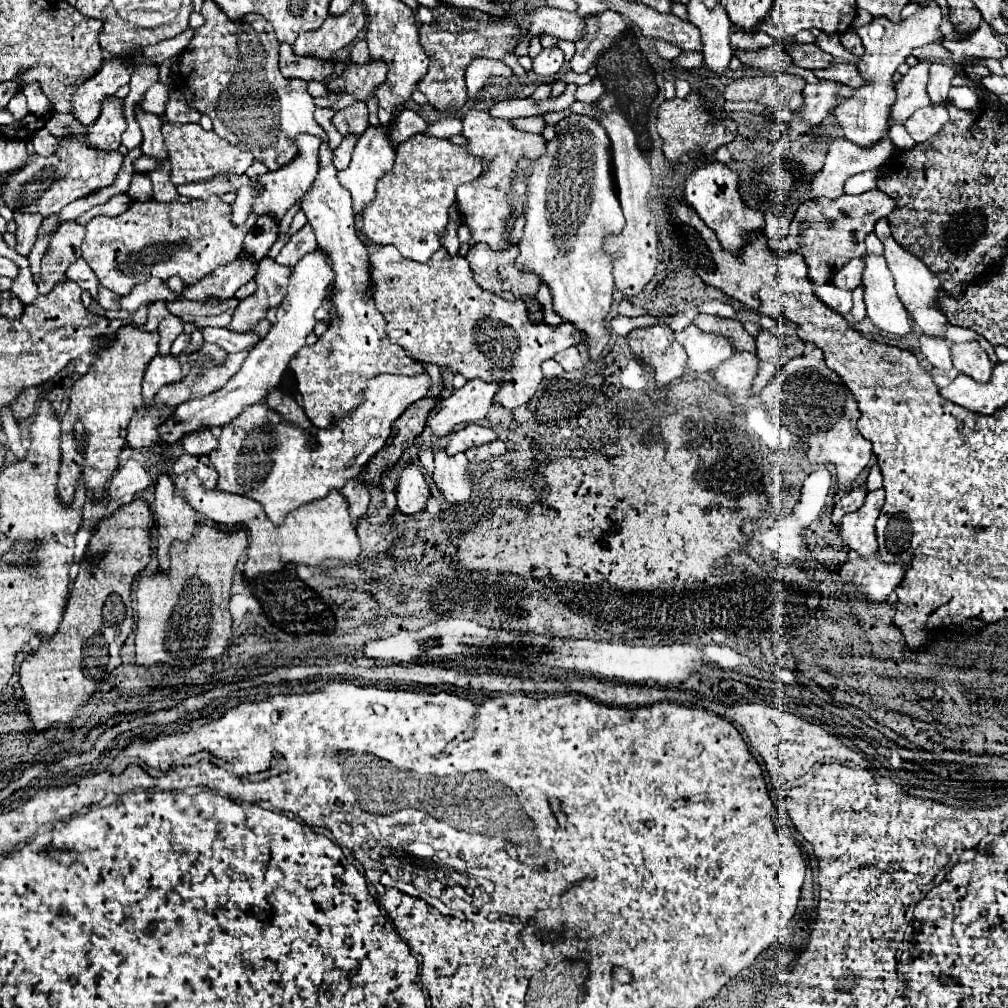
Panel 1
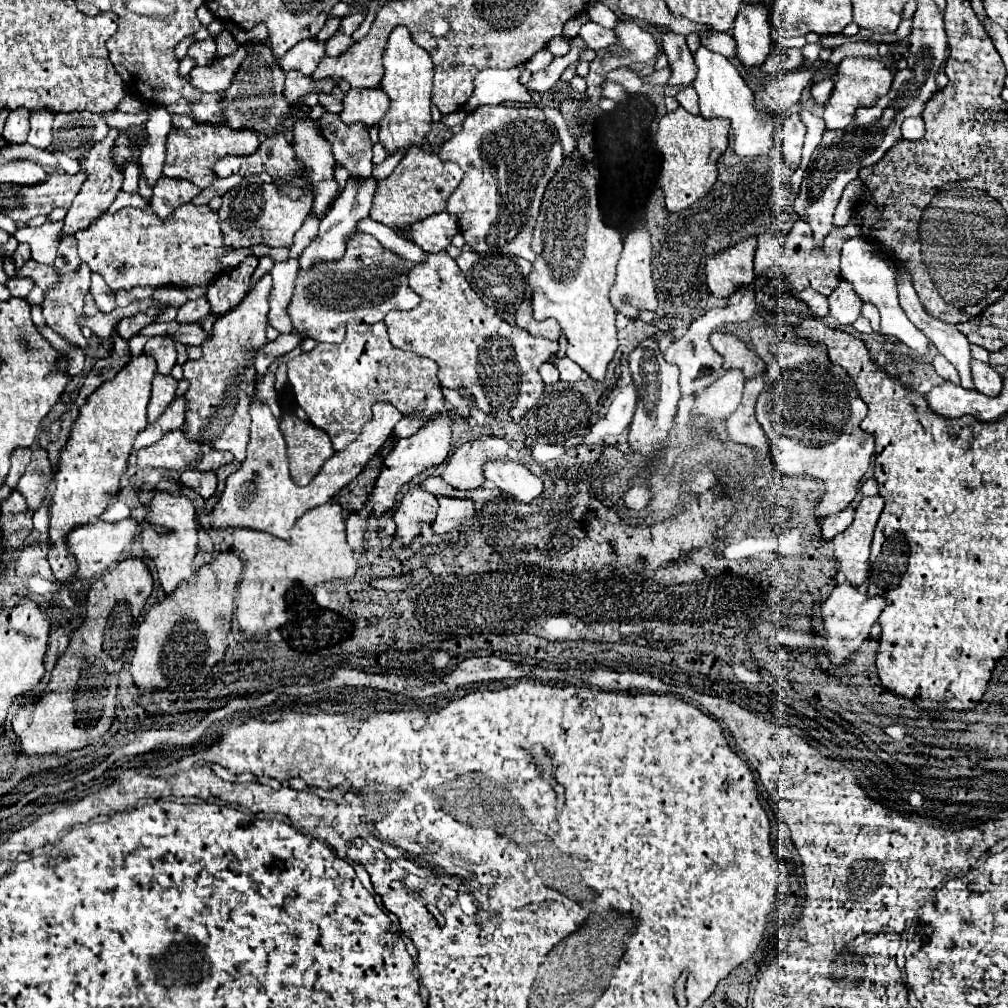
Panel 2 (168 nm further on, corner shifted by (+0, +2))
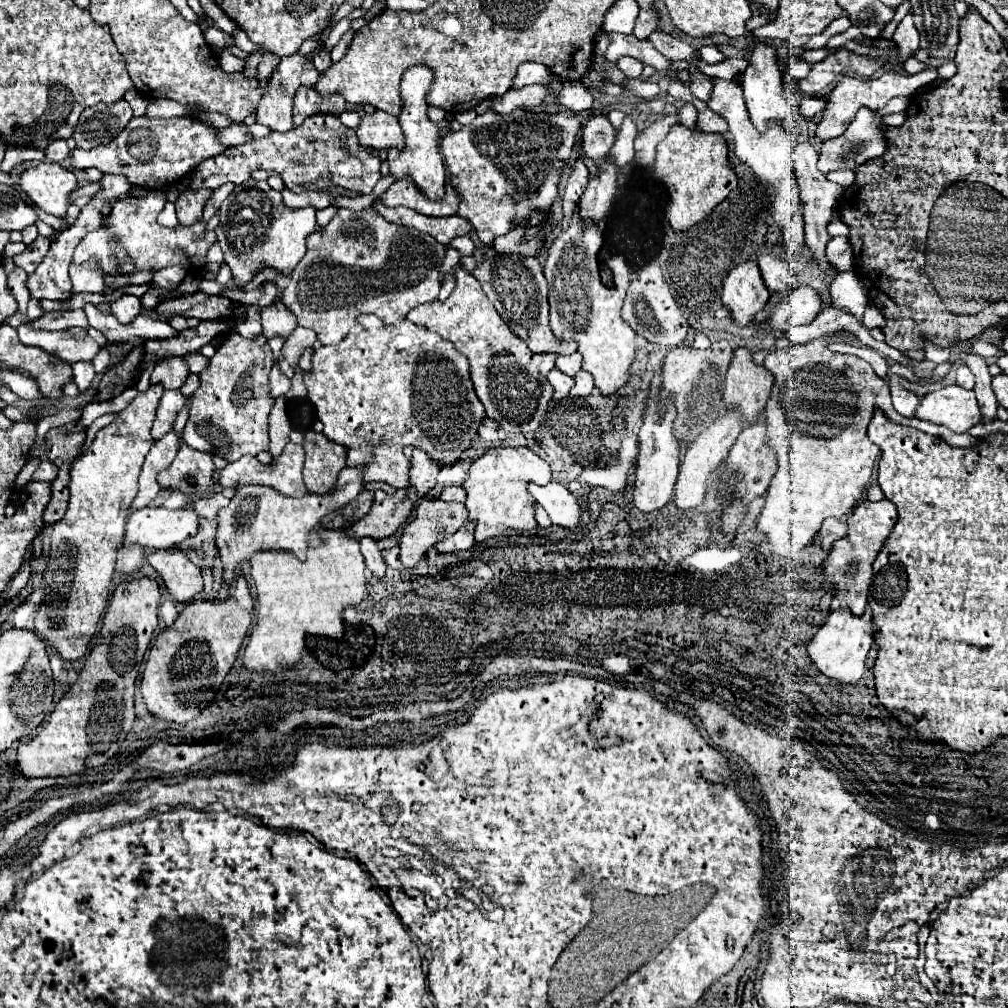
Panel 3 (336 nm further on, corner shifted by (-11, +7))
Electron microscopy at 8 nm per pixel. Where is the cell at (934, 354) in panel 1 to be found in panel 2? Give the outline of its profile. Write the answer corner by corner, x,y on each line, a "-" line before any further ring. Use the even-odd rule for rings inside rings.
936,354
932,358
932,366
934,370
944,378
944,380
950,380
954,384
960,384
960,378
958,378
958,370
954,368
954,364
950,364
942,354

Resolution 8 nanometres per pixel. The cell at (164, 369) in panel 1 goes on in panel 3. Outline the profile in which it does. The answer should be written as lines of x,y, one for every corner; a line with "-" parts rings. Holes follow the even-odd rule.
169,389
169,391
163,393
161,403
159,403
159,411
157,411
157,421
151,429
151,435
153,435
155,441
165,437
165,433
169,433
173,429
173,421
177,417
177,413
183,409
185,401
187,399
175,389

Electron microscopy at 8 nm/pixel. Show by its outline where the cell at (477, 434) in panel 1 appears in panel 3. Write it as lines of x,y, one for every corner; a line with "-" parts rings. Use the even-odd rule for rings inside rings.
501,447
489,449
469,469
469,479
463,489
467,491
465,507
469,519
475,521
475,545
487,539
501,539
509,535
537,535
539,525
535,521
535,499
529,493
529,483
547,485
551,481
549,465
529,451
527,447

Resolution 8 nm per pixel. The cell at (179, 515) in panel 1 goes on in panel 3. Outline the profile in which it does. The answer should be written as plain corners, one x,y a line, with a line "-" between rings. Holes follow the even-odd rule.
153,551
147,563
159,573
177,603
189,603
203,591
203,575
183,551

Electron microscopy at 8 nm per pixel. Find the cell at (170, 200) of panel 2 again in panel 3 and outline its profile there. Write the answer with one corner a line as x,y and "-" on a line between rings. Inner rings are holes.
199,189
199,191
181,193
177,203
175,203
179,223
183,227
189,227
189,225
195,225
197,221
201,221
203,207
205,207
209,197
211,197
211,189

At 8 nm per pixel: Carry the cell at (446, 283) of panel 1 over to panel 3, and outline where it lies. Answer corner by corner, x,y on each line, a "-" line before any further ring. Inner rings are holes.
465,271
455,273
455,289
447,301
419,305
407,313
407,319
439,333
469,359
477,397
485,405
487,417
491,417
505,433
529,433
541,425
553,397
547,373
555,367
555,357
529,353
529,347
513,337
511,329
505,325
473,275

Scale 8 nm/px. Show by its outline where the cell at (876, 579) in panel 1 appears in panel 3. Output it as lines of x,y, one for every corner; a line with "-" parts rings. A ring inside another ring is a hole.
839,609
829,613
827,623
807,643
807,655
825,677
839,681
839,685
857,685
865,673
865,659
871,645
873,619
869,617
869,613
865,613
863,617
855,617
847,609

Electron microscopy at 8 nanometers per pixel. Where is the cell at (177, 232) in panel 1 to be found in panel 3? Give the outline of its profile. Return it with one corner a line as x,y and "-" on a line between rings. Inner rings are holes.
149,191
149,195
143,199
133,197
133,199
123,199
123,201
115,203
113,211
109,215
109,227
97,229
97,231
85,235
75,249
73,263
81,265
81,263
89,261
89,257
97,257
105,271
117,273
117,259
109,247
111,241
117,241
117,243
125,245
129,257
137,265
137,271
141,271
141,269
159,271
159,269
171,267
171,265
183,265
189,271
201,271
205,253
211,247
211,243
215,243
215,233
205,231
205,221
199,221
197,225
191,225
191,227
179,225
175,229
159,225
157,215
161,213
163,205
165,205
165,193
163,191

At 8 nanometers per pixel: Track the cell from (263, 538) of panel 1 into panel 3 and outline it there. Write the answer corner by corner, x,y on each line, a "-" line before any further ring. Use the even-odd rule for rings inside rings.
313,529
309,537
307,561
301,563
291,553
257,553
251,559
251,579
255,585
257,617
249,635
249,645
243,655
243,667
253,673
281,673
303,659
305,639
309,635
341,639
343,637
343,611
355,607
365,599
365,563
359,551
359,541
349,537
347,531

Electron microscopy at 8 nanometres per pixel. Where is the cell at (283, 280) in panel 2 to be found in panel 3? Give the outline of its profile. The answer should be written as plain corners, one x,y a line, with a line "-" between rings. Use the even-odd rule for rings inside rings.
281,301
261,309
261,321
263,321
265,339
271,339
271,337
287,339
297,327
293,313
289,313
289,309
285,309
285,305

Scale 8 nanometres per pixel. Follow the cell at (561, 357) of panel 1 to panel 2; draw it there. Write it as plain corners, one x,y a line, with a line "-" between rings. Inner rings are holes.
568,356
556,358
556,360
554,360
554,366
558,368
560,378
566,380
566,382
576,382
576,380
586,378
586,372
584,372
576,362
572,362

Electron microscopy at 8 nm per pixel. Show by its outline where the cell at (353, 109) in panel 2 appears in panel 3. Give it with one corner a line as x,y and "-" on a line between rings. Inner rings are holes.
375,111
371,115
363,115
361,125
357,129
357,137
361,147
371,147
371,149
403,149
405,147
405,137
403,131
397,123
395,115

